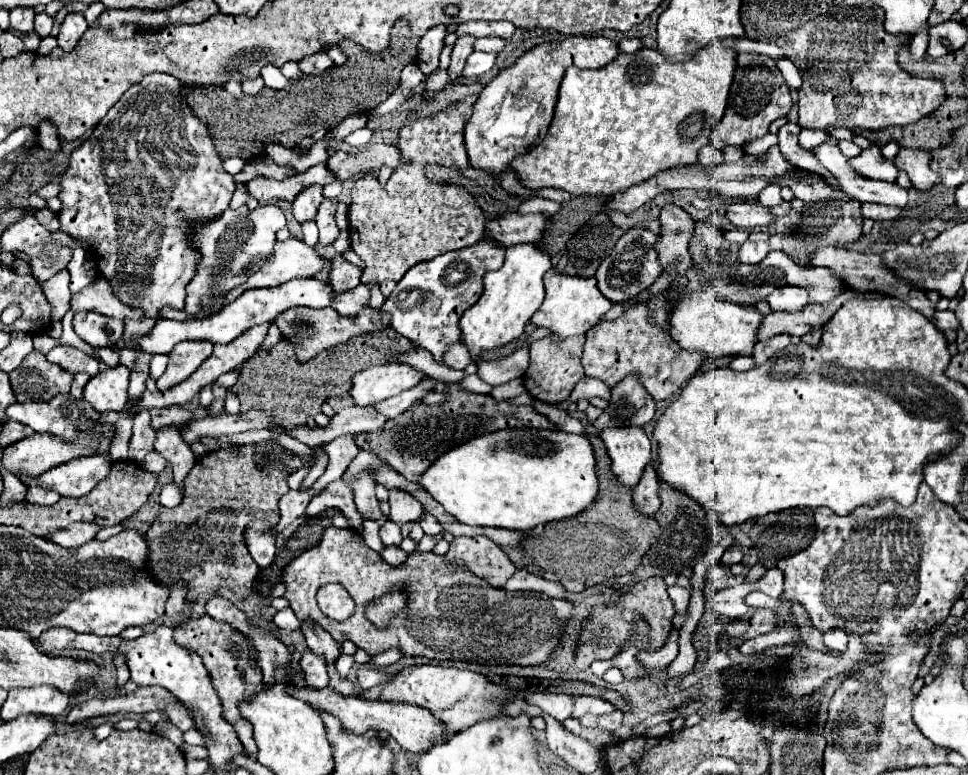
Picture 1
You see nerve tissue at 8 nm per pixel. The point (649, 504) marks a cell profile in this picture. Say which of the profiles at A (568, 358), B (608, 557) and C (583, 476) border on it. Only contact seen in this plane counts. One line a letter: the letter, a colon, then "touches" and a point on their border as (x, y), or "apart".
A: apart
B: touches (636, 506)
C: apart

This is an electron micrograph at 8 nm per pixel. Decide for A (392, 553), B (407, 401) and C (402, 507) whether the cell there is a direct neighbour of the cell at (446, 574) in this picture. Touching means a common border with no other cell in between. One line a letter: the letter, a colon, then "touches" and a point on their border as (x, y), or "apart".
A: touches (392, 564)
B: apart
C: apart

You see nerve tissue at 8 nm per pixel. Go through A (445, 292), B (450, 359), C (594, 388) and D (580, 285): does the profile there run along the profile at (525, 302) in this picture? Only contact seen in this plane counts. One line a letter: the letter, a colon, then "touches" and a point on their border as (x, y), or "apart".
A: touches (481, 293)
B: touches (468, 350)
C: apart
D: touches (544, 294)

